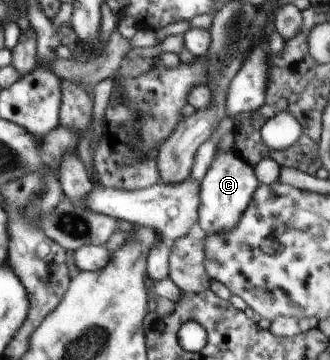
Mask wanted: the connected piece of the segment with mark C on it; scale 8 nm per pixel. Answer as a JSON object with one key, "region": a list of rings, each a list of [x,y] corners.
{"region":[[[217,149],[206,175],[200,182],[201,207],[198,208],[198,225],[204,230],[206,236],[234,229],[259,184],[253,166],[245,162],[235,150]]]}

